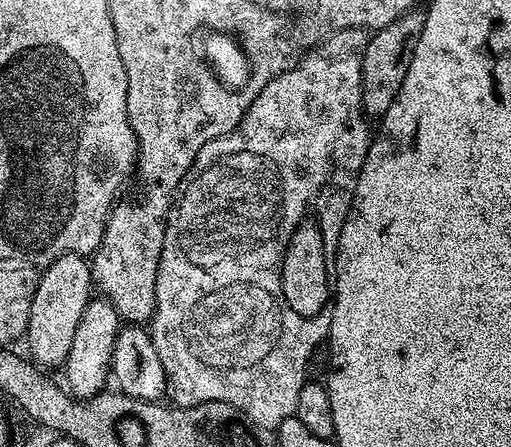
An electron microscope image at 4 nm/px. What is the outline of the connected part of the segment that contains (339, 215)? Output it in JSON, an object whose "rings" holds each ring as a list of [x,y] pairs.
{"rings":[[[359,28],[338,30],[336,33],[333,33],[332,36],[325,37],[315,48],[305,53],[296,66],[288,69],[282,75],[278,75],[265,89],[260,90],[258,99],[254,99],[254,103],[250,103],[250,107],[246,111],[242,123],[234,132],[229,133],[227,137],[219,137],[210,143],[206,143],[202,147],[202,151],[198,151],[198,155],[194,159],[190,171],[186,171],[182,183],[176,188],[174,204],[172,208],[168,210],[168,224],[164,227],[164,246],[160,252],[160,262],[158,263],[158,271],[156,272],[156,309],[152,312],[150,318],[150,332],[152,340],[154,341],[154,351],[158,351],[158,359],[162,363],[162,367],[168,376],[168,384],[171,389],[170,397],[173,397],[171,400],[175,402],[177,406],[201,405],[207,401],[217,401],[224,407],[232,406],[239,410],[247,410],[253,426],[255,426],[257,430],[268,429],[268,431],[275,430],[276,426],[282,423],[282,419],[286,419],[295,414],[296,408],[298,407],[298,391],[302,391],[306,380],[306,374],[304,374],[304,372],[308,369],[308,356],[310,356],[319,345],[321,348],[322,342],[328,336],[328,328],[332,322],[336,248],[338,247],[338,239],[340,238],[344,221],[348,217],[348,212],[352,209],[352,200],[356,194],[358,175],[362,171],[362,163],[366,159],[370,144],[370,129],[368,133],[368,124],[370,124],[370,121],[362,107],[362,59],[368,46],[368,38],[369,34]]]}

